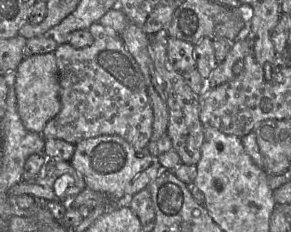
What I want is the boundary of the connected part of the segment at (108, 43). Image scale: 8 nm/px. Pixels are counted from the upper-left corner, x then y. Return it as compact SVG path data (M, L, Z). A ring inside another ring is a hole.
M98 22L88 31L94 39L92 45L75 49L66 43L58 45L54 51L61 110L47 122L42 137L76 145L97 136L117 135L139 152L149 143L153 126L153 110L144 77L119 35Z

